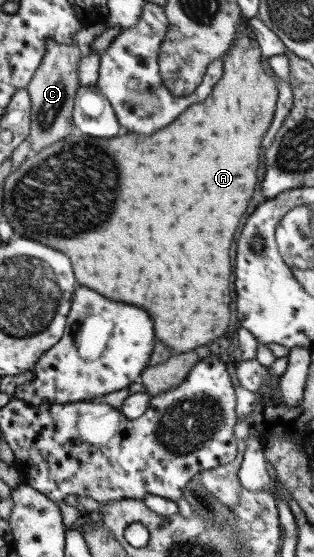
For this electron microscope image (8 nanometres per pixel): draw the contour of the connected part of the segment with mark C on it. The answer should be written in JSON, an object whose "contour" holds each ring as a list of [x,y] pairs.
{"contour":[[[48,40],[45,48],[39,67],[25,87],[30,96],[30,130],[27,139],[30,143],[29,154],[75,133],[71,113],[79,85],[77,64],[83,57],[83,49],[74,44],[50,43]]]}

